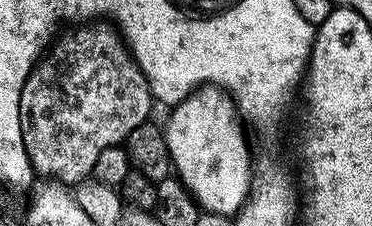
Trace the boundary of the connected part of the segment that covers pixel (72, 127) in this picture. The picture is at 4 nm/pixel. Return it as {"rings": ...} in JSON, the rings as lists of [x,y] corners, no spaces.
{"rings":[[[86,21],[75,27],[78,27],[75,31],[64,32],[65,30],[63,30],[57,36],[57,39],[59,38],[58,44],[56,44],[56,39],[53,46],[34,64],[34,68],[30,71],[30,76],[24,81],[24,89],[20,93],[20,129],[22,130],[24,149],[30,158],[30,166],[34,168],[35,172],[43,180],[67,185],[77,185],[93,176],[94,166],[96,165],[96,160],[100,157],[100,153],[109,147],[125,144],[128,133],[132,133],[132,129],[136,129],[136,125],[147,122],[151,118],[150,106],[155,106],[156,103],[154,96],[150,93],[150,82],[144,77],[144,73],[131,57],[130,50],[123,43],[117,27],[106,21]]]}

